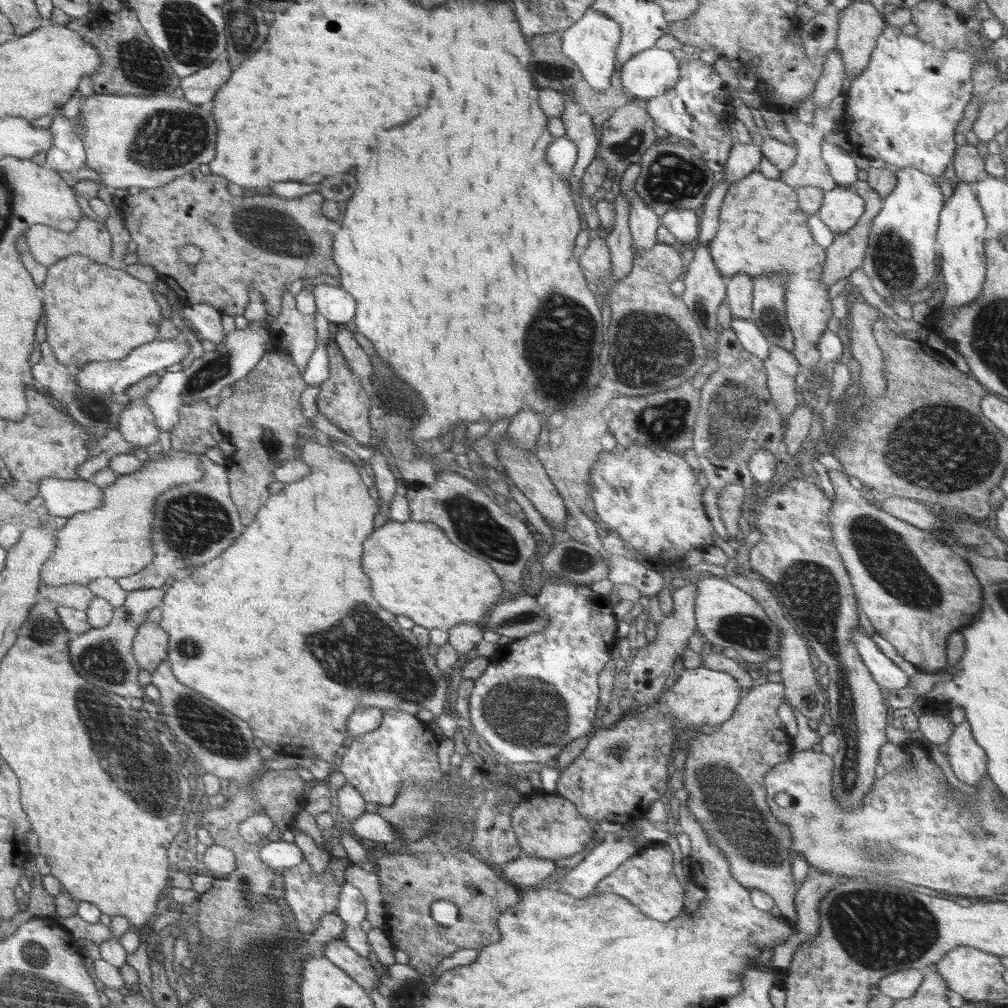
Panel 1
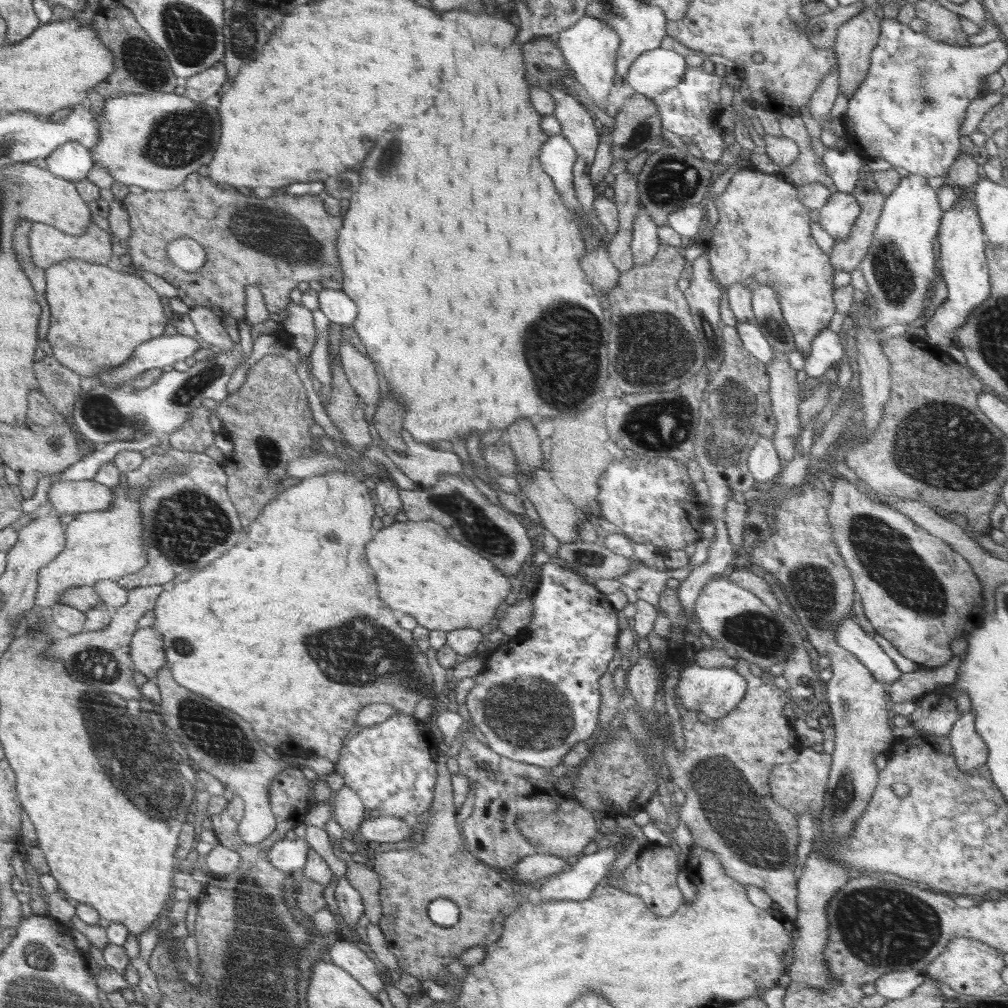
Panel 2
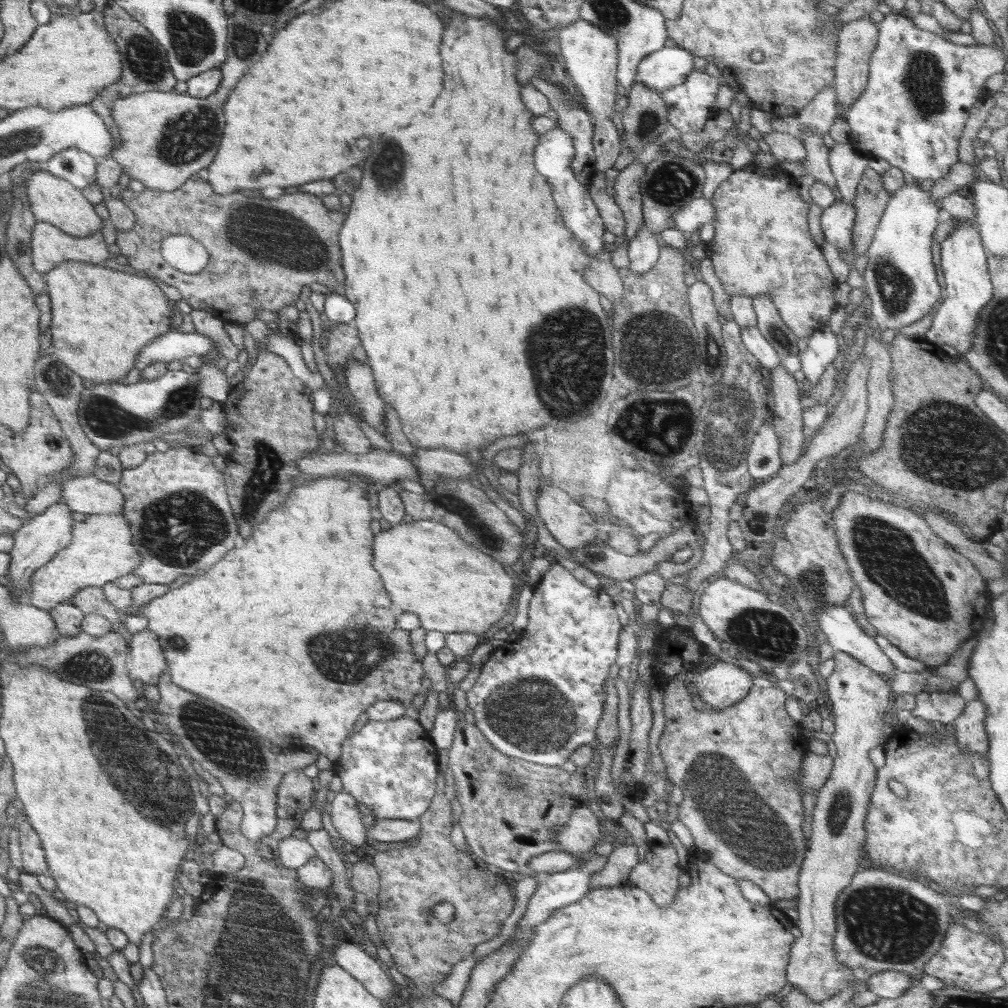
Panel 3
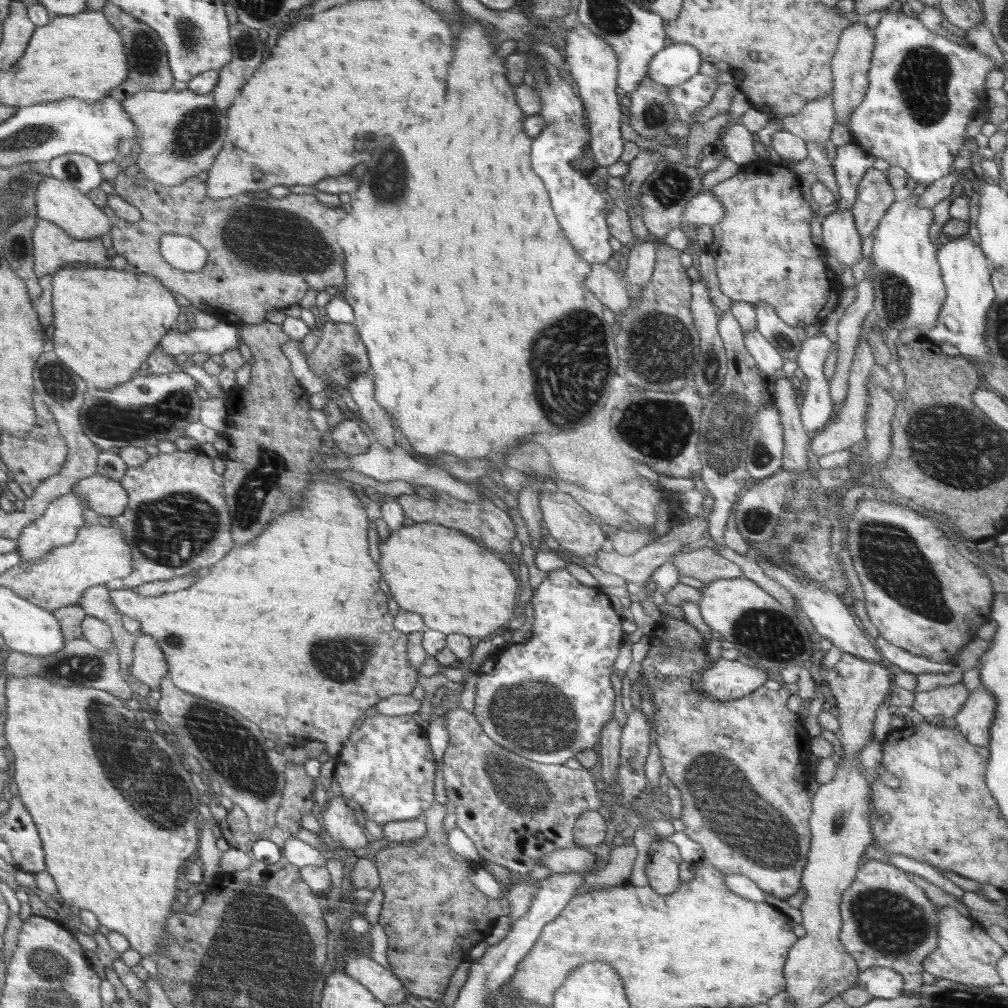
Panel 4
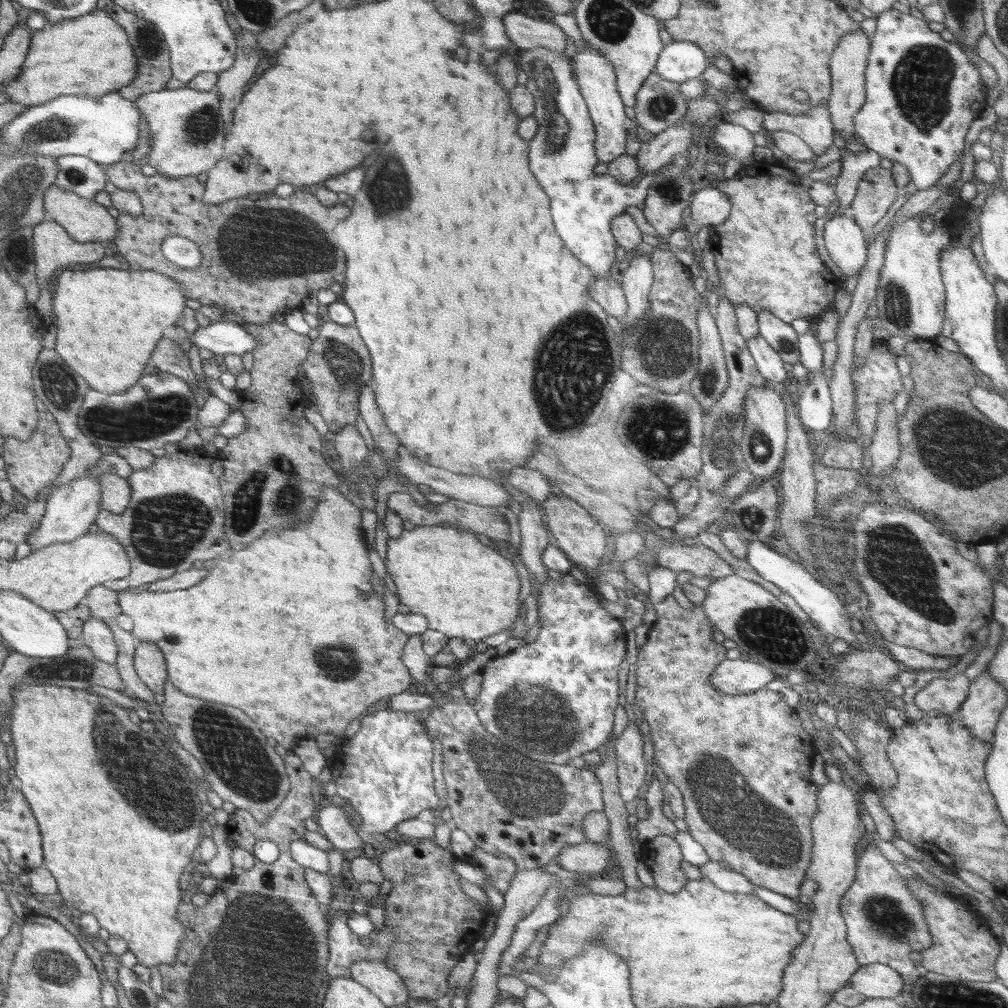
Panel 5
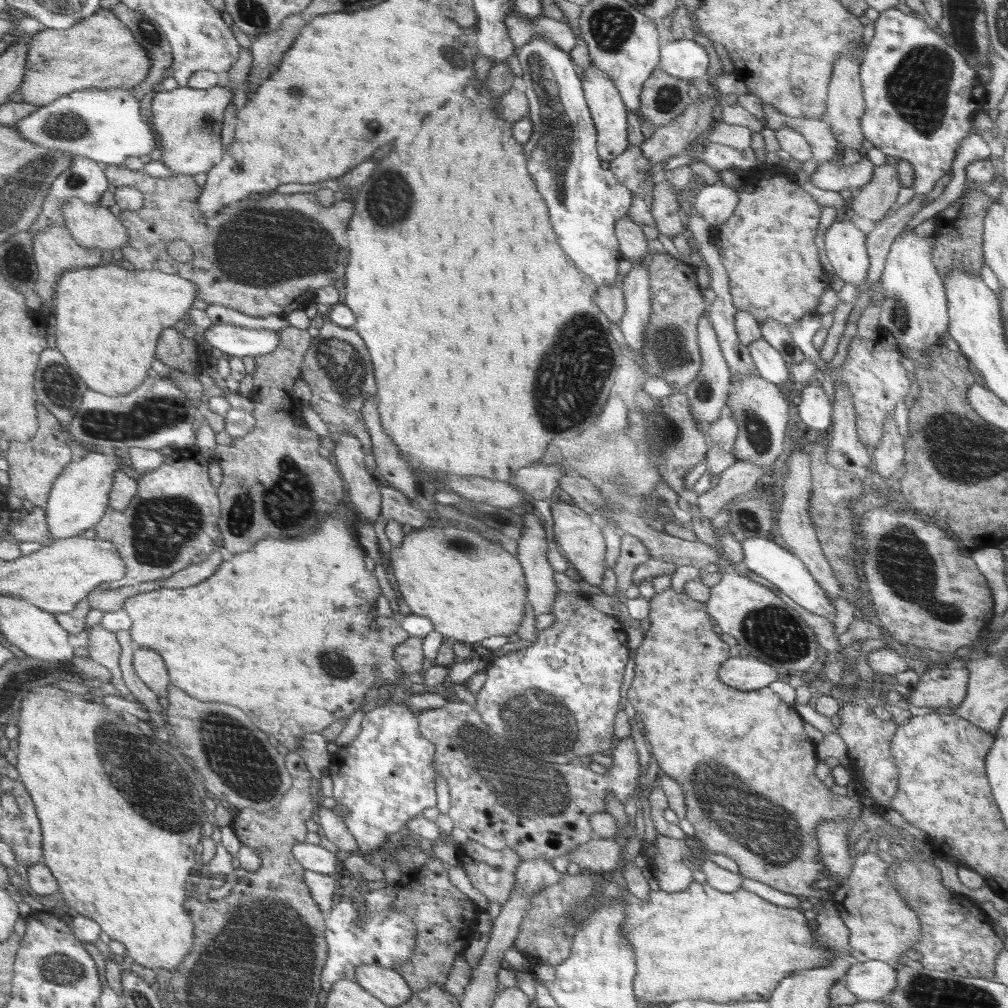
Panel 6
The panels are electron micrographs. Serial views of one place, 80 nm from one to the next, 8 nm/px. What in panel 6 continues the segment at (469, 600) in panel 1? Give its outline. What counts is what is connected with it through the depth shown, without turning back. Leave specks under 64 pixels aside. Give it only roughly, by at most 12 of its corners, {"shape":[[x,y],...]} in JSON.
{"shape":[[475,528],[413,529],[413,614],[477,647],[524,618],[518,560]]}

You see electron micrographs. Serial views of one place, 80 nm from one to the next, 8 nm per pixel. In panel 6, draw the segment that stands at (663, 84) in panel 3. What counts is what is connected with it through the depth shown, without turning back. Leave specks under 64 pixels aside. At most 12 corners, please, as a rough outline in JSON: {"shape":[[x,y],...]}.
{"shape":[[682,38],[661,46],[657,68],[680,79],[702,79],[703,45]]}

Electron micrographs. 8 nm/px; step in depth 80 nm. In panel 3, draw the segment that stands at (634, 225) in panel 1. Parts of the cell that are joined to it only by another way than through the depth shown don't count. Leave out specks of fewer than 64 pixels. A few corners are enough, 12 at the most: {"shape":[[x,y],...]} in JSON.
{"shape":[[642,225],[629,242],[629,269],[647,273],[659,257],[661,241]]}

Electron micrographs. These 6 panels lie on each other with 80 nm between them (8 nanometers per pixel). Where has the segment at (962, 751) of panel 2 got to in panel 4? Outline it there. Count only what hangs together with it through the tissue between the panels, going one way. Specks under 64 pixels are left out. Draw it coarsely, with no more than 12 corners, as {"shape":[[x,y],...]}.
{"shape":[[980,686],[952,724],[970,744],[988,747],[995,696]]}

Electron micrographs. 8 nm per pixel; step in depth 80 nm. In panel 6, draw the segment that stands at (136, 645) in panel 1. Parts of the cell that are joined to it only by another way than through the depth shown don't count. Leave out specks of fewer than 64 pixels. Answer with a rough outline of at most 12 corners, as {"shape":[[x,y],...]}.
{"shape":[[135,647],[133,667],[158,697],[169,696],[169,673],[158,651]]}

